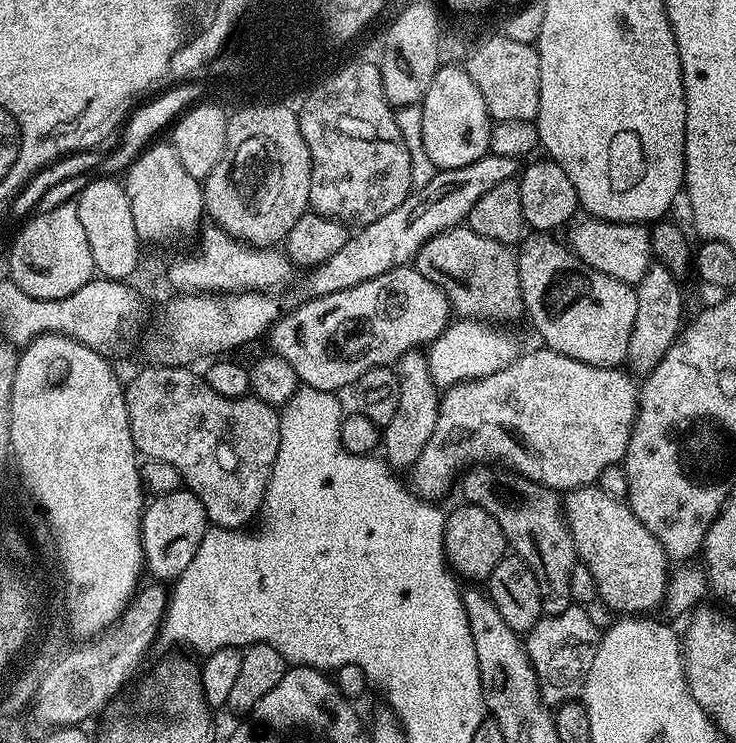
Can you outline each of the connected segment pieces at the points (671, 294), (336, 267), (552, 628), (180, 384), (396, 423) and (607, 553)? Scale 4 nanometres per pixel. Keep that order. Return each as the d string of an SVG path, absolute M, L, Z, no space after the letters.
M654 262L648 267L639 284L635 285L638 314L634 318L626 361L627 367L633 373L647 374L653 372L658 366L658 362L662 362L662 358L676 341L676 337L680 335L682 321L685 319L684 296L680 293L680 283L678 277L667 266Z
M489 154L478 158L478 162L470 162L470 166L437 171L430 183L409 192L402 206L394 206L394 210L378 218L378 222L370 222L365 228L353 231L346 246L342 246L338 254L333 254L331 258L326 258L326 262L311 269L301 284L293 283L283 293L283 307L291 310L308 300L322 298L326 294L338 294L338 290L350 290L350 286L370 282L370 278L378 278L395 268L411 265L418 250L422 250L430 238L442 234L448 228L461 227L482 194L494 190L494 186L501 182L513 179L521 168L519 160Z
M579 604L567 607L562 614L542 616L525 635L525 648L534 666L540 696L545 704L555 706L583 697L588 686L590 665L598 654L602 636L601 627Z
M148 366L132 381L127 381L124 397L130 418L130 434L141 457L170 462L178 470L183 487L202 502L209 521L217 528L244 530L252 519L261 515L264 495L270 482L274 462L278 458L280 412L265 400L249 394L231 400L218 394L204 381L203 375L192 373L188 366Z
M417 350L402 354L394 371L400 378L398 386L398 410L394 410L394 418L382 428L382 456L393 469L411 469L412 463L422 454L426 442L436 429L438 410L440 409L441 389L431 377L430 367L423 351Z
M599 486L573 488L566 496L566 519L572 530L572 541L576 547L579 563L588 567L596 592L604 599L604 604L616 614L646 614L652 612L667 597L670 579L670 560L660 540L654 538L650 530L632 513L623 499L604 493Z

